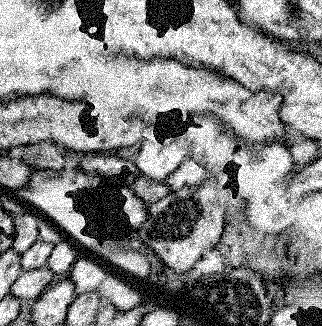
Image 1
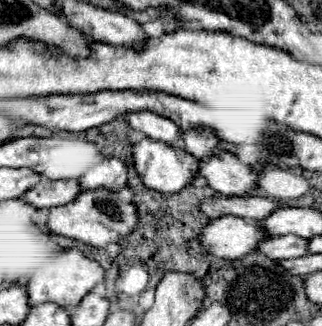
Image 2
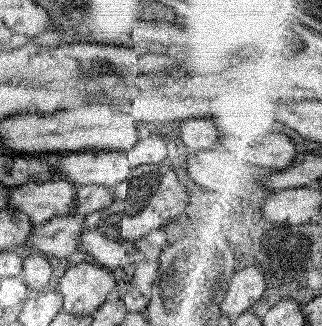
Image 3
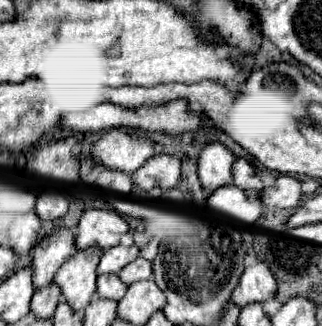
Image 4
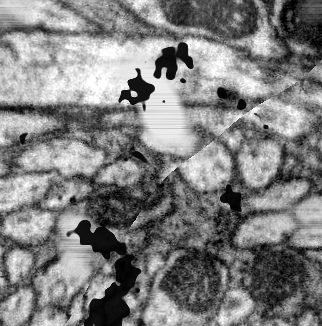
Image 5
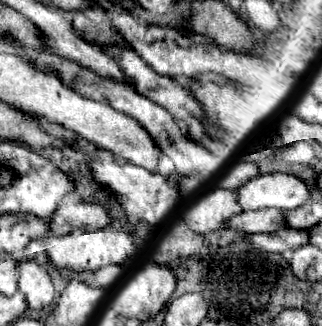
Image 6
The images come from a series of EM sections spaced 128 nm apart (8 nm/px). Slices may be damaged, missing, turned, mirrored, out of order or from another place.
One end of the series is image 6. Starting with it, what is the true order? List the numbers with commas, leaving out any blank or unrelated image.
6, 2, 5, 3, 4, 1

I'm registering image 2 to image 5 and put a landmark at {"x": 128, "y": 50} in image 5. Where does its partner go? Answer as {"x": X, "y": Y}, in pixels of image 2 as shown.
{"x": 134, "y": 38}

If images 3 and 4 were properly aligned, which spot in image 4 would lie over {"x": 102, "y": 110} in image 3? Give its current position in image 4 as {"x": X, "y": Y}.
{"x": 100, "y": 107}

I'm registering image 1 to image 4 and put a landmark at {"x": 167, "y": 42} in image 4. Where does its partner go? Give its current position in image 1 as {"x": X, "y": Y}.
{"x": 137, "y": 8}

